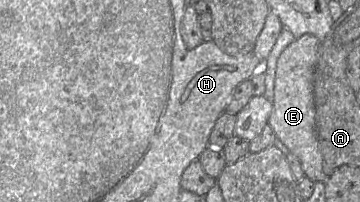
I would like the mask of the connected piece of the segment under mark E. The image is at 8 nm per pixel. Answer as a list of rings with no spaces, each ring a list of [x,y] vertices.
[[[304,34],[293,41],[277,62],[273,109],[268,124],[283,144],[297,156],[306,177],[314,182],[326,182],[323,156],[316,133],[315,102],[313,94],[314,73],[321,41],[313,34]]]

